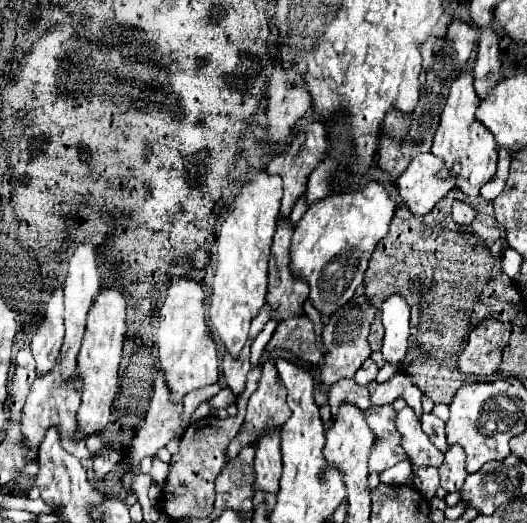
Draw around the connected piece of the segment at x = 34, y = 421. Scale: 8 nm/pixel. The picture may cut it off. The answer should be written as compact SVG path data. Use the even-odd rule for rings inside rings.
M60 359L56 361L56 367L52 371L48 371L46 375L34 379L34 383L30 385L30 395L26 399L24 415L22 415L22 433L24 433L24 445L28 449L28 453L26 453L28 461L36 455L36 447L40 445L40 441L42 441L42 437L44 437L44 433L50 425L58 425L62 429L62 447L70 455L74 455L80 461L90 461L92 459L92 453L86 447L86 441L78 439L76 409L80 405L80 391L78 391L80 385L82 385L82 377L80 379L74 379L74 377L64 379L62 377Z

